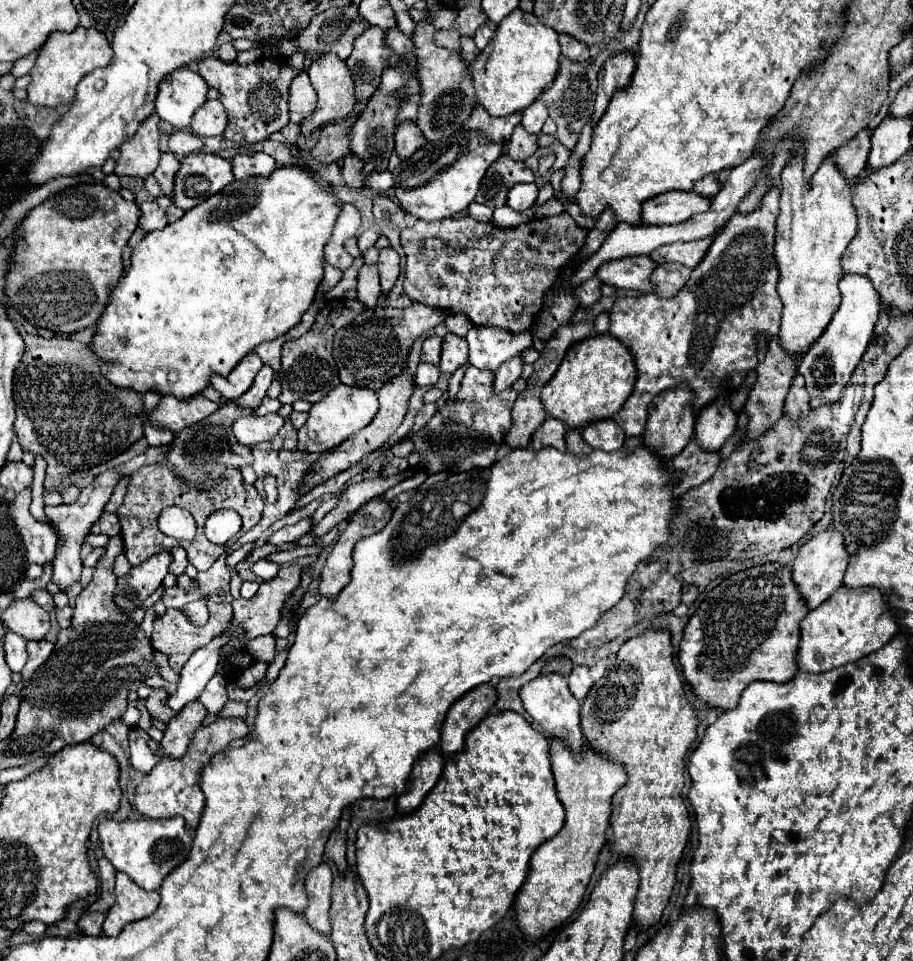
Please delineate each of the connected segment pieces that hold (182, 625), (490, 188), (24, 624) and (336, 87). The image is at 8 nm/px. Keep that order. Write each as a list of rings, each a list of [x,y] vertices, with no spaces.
[[[207,601],[207,607],[209,607],[209,621],[203,627],[195,627],[181,609],[169,609],[169,611],[165,611],[165,615],[161,615],[153,621],[151,645],[155,647],[155,651],[161,651],[163,655],[167,655],[173,671],[181,671],[185,661],[191,657],[191,653],[195,653],[199,647],[203,647],[203,643],[209,643],[213,637],[217,637],[227,627],[227,623],[231,619],[231,605]]]
[[[503,151],[503,155],[485,171],[475,201],[491,209],[503,207],[507,201],[507,193],[513,185],[533,183],[533,181],[535,181],[533,171],[527,169],[523,161],[515,161]]]
[[[15,599],[1,613],[1,621],[9,631],[23,635],[25,639],[43,639],[51,627],[49,613],[37,603],[31,603],[31,599]]]
[[[321,55],[317,61],[311,63],[311,67],[307,69],[307,75],[311,79],[311,85],[317,91],[317,109],[313,111],[313,115],[309,115],[299,127],[299,139],[311,139],[315,135],[317,129],[321,129],[325,123],[335,121],[335,119],[343,119],[347,117],[347,113],[353,109],[355,105],[355,95],[353,95],[353,77],[351,71],[347,69],[345,61],[341,61],[337,55]]]

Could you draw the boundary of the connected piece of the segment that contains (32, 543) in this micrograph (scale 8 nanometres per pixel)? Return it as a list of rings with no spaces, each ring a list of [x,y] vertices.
[[[25,489],[24,493],[17,494],[15,501],[9,505],[9,515],[25,543],[27,561],[43,565],[55,557],[57,535],[53,533],[51,527],[31,517],[29,503],[31,503],[31,490]]]

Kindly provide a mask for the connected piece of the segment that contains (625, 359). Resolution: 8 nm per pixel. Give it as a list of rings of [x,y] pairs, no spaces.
[[[597,333],[571,345],[553,379],[543,385],[541,399],[547,415],[581,429],[585,423],[613,417],[631,395],[635,381],[637,367],[631,349],[609,333]]]

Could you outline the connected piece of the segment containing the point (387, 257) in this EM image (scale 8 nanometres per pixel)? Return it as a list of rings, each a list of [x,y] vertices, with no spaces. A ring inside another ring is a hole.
[[[391,247],[381,249],[377,267],[379,267],[379,277],[381,277],[381,289],[383,293],[389,293],[399,277],[399,255],[395,253],[395,249]]]

